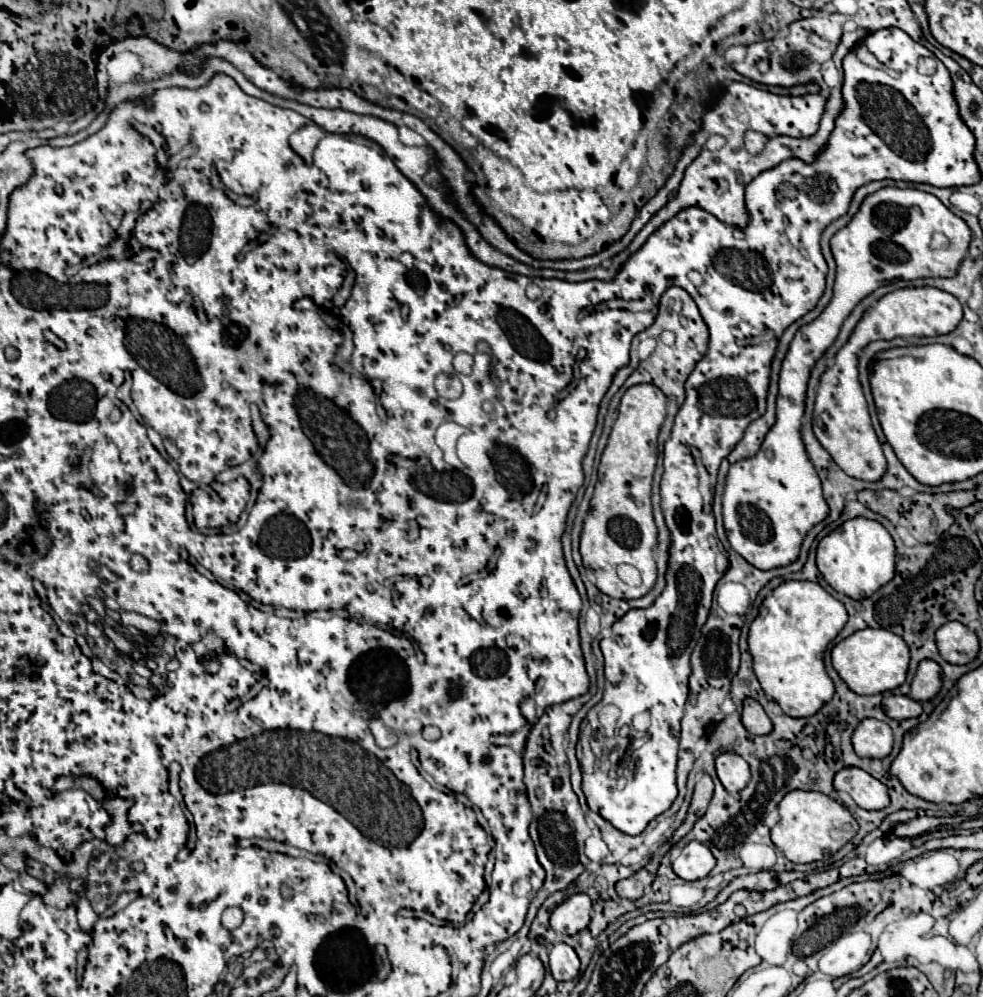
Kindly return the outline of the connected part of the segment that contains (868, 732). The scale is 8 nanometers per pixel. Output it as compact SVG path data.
M864 719L858 723L852 745L858 757L884 759L892 751L892 729L878 719Z

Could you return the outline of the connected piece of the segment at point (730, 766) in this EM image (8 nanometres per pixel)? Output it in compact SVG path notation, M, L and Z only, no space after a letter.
M722 753L716 757L716 773L728 791L742 791L750 781L748 763L738 753Z

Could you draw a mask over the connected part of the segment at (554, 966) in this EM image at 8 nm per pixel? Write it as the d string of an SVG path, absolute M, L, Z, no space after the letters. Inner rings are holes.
M556 943L550 949L550 971L556 981L572 981L578 977L580 959L576 951L566 943Z

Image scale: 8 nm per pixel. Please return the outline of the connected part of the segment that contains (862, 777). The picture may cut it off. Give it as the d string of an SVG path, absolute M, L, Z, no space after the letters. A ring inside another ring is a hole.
M846 767L834 775L834 789L848 793L862 809L884 809L890 803L884 783L858 767Z

